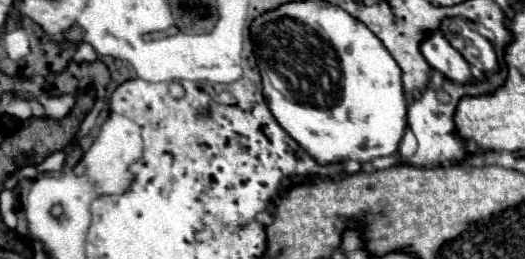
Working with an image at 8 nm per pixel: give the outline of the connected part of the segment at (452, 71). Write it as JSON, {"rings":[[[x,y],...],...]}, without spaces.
{"rings":[[[438,30],[422,40],[420,52],[426,58],[426,62],[432,68],[436,68],[438,72],[442,72],[448,80],[454,80],[460,84],[472,80],[468,62],[462,58],[462,54],[458,50],[454,50],[448,44],[448,40]]]}

